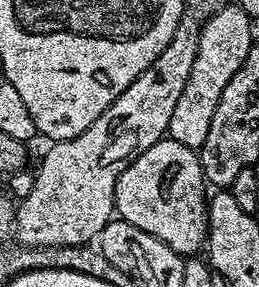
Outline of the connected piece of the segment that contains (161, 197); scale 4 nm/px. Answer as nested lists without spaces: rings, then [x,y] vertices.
[[[170,138],[158,140],[145,154],[141,154],[129,164],[119,175],[115,183],[115,210],[125,222],[137,226],[137,230],[145,230],[145,234],[153,234],[161,238],[171,249],[184,258],[191,258],[195,252],[207,243],[207,205],[208,197],[203,197],[205,181],[199,165],[196,149],[181,146],[181,142]]]

